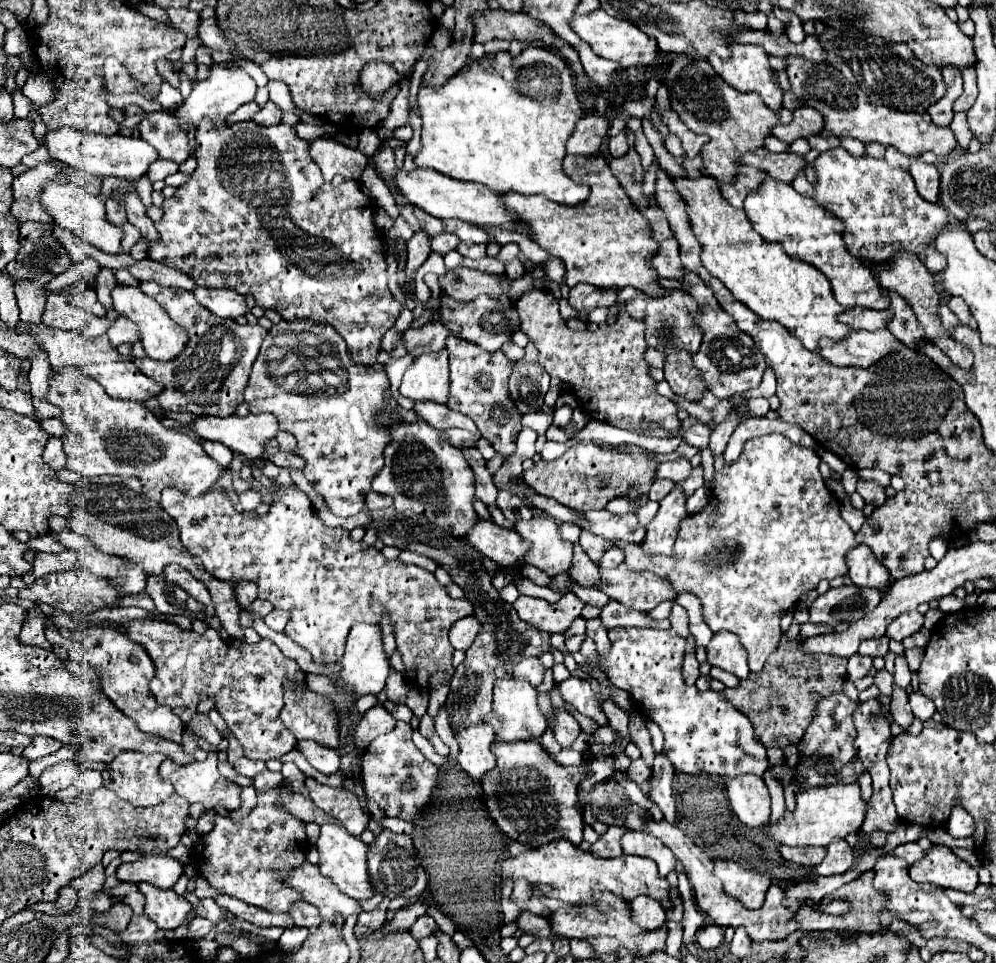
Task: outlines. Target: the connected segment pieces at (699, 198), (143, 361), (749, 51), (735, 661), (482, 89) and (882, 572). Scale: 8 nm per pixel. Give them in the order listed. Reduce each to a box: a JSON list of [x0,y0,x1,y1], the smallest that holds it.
[[658,108,852,352],[134,282,266,416],[708,44,782,108],[706,630,750,680],[414,48,590,206],[846,546,890,594]]

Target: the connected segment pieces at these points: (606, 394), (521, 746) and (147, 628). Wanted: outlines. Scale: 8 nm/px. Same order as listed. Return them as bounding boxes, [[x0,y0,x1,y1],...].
[[516,288,680,432],[482,738,584,848],[126,618,300,762]]

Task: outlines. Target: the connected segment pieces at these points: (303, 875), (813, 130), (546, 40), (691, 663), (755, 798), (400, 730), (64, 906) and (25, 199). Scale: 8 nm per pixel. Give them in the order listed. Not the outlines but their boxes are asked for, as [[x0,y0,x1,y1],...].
[[286,862,362,922],[772,108,822,142],[474,10,556,50],[682,636,700,684],[726,774,770,828],[362,722,440,822],[30,886,78,914],[12,160,70,222]]

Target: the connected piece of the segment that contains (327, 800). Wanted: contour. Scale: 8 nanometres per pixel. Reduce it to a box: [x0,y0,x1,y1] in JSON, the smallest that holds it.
[306,778,370,836]

